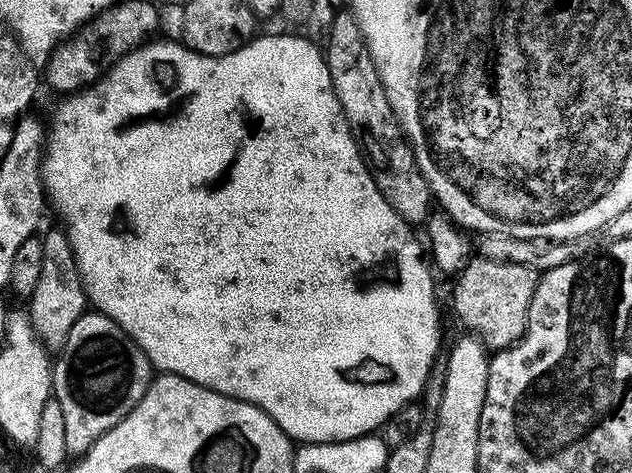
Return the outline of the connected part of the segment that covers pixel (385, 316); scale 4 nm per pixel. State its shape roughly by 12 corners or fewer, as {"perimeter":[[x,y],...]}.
{"perimeter":[[154,37],[42,185],[159,372],[339,443],[435,272],[323,48]]}

